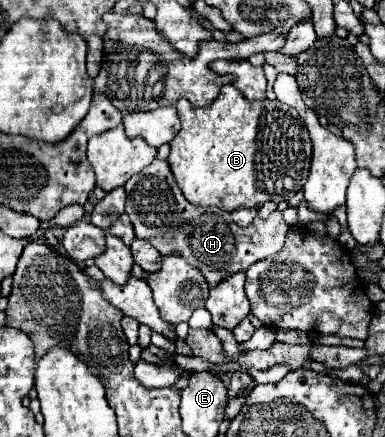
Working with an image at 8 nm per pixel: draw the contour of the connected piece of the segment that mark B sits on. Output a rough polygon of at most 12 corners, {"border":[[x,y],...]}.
{"border":[[221,86],[177,104],[191,204],[261,208],[309,174],[295,108]]}

